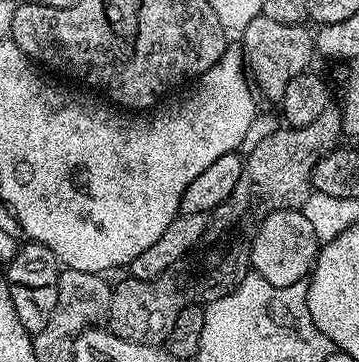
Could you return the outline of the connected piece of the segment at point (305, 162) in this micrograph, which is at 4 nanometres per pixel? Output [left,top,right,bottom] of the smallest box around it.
[106,125,341,346]

